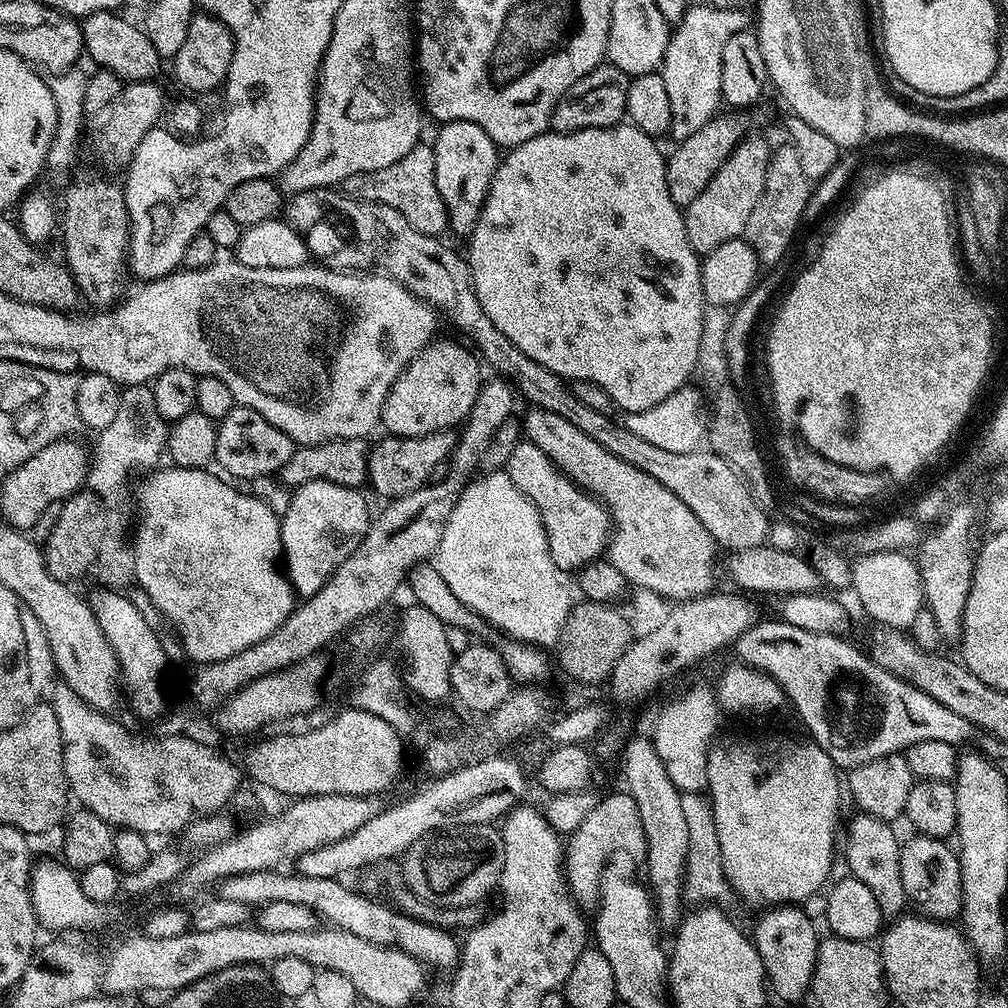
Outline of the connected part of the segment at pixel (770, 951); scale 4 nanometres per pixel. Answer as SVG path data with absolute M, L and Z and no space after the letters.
M773 906L763 913L756 924L754 943L762 958L766 983L773 997L780 1000L800 1000L809 995L814 974L814 962L821 937L816 936L812 920L800 906Z

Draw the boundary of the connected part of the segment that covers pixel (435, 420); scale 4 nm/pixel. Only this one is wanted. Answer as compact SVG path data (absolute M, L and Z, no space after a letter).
M436 340L412 359L394 382L390 394L386 394L380 415L380 424L385 428L385 433L394 436L425 436L431 432L455 429L468 419L474 398L478 398L480 393L482 364L465 348L452 342Z

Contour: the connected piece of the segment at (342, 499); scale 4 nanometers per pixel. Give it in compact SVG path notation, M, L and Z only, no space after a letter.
M325 480L306 482L291 493L292 501L282 512L280 521L280 547L283 567L297 597L318 594L362 542L370 523L364 494L355 488L338 486Z

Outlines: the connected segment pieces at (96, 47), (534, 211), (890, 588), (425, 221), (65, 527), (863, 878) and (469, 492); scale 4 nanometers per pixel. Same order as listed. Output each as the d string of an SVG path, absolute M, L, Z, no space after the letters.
M95 12L83 17L81 37L84 39L83 51L97 65L97 69L110 72L124 82L152 82L156 77L156 63L161 59L154 42L143 27L131 24L126 17L116 12Z
M621 122L613 128L587 128L577 132L549 130L541 136L530 138L516 147L507 149L508 156L496 165L496 173L490 182L490 190L484 199L478 222L467 241L466 259L472 271L474 290L482 310L486 310L490 322L534 362L546 366L565 382L589 380L606 390L613 405L624 414L650 410L669 398L692 379L692 371L702 357L702 324L706 307L700 273L701 257L690 246L686 234L684 212L670 198L670 186L666 186L666 156L655 139L638 130L631 122Z
M907 551L868 552L852 565L852 587L864 612L877 625L908 630L921 608L925 607L924 583L920 566Z
M417 144L404 158L398 159L385 169L374 170L350 177L342 184L347 195L358 200L373 200L375 204L394 206L418 230L427 236L439 237L440 231L448 228L448 211L442 202L442 194L438 194L438 186L434 178L434 154L426 145Z
M89 490L75 492L63 501L58 522L54 522L54 530L50 530L50 538L42 546L49 574L65 582L76 582L72 580L78 579L79 576L88 576L98 558L99 546L106 531L109 515L105 501Z
M856 814L856 817L848 824L848 837L843 837L842 852L848 859L847 871L858 882L866 885L878 901L878 910L882 910L885 918L899 918L905 915L905 906L909 903L906 890L903 889L901 867L899 866L899 854L901 841L896 841L892 833L893 825L886 820L879 820L873 816Z
M507 471L486 472L467 484L446 522L434 563L438 574L442 574L442 582L450 586L450 594L477 612L485 625L492 627L493 624L498 631L505 632L503 635L507 639L520 640L536 648L552 650L559 644L562 626L566 626L566 618L574 603L574 580L569 572L557 566L554 558L550 558L542 518L534 502L514 486Z

